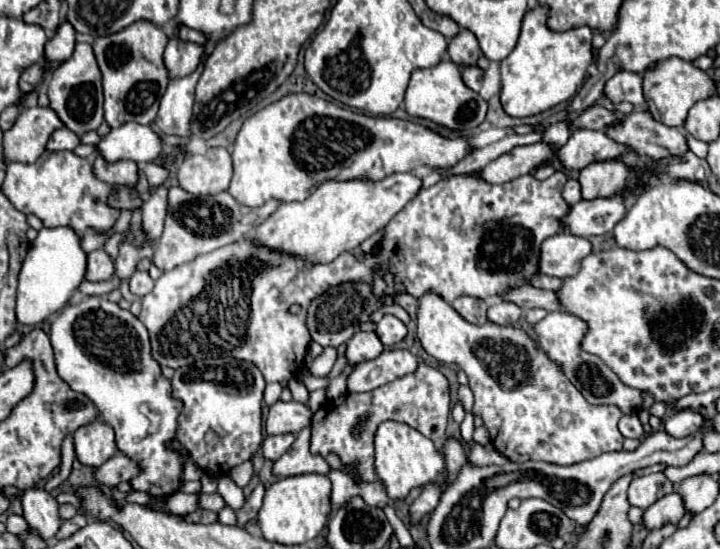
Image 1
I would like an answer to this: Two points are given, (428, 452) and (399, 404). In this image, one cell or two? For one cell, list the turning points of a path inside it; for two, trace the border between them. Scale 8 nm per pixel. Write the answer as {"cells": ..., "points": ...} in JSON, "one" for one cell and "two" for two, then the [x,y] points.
{"cells":"two","points":[[376,479],[374,465],[375,434],[381,424],[388,421],[407,424],[407,426],[418,430],[423,436],[426,436],[439,446]]}

